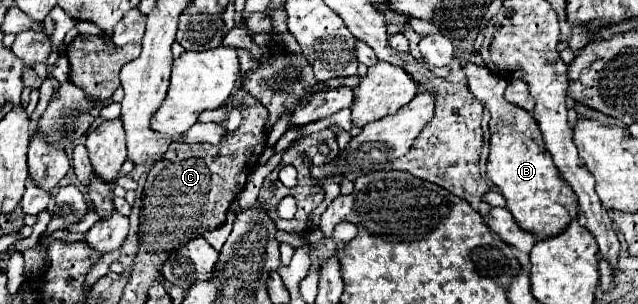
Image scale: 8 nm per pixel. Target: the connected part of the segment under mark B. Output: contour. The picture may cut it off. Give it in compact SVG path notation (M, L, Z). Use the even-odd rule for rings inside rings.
M467 62L463 66L469 90L483 102L491 114L491 150L487 160L487 178L505 196L507 210L513 214L519 228L535 234L539 240L563 232L567 224L577 216L577 196L571 186L563 180L561 172L555 168L551 154L547 152L539 126L531 114L523 108L509 104L503 96L507 82L493 76L487 68Z

